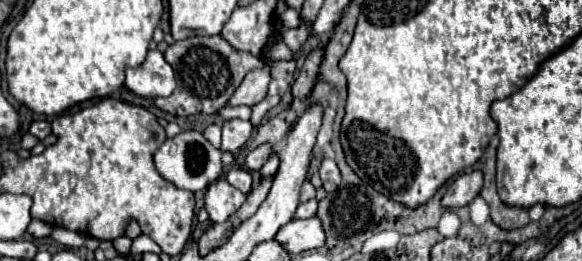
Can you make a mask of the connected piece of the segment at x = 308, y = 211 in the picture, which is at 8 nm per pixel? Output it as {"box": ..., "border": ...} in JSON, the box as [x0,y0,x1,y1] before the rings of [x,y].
{"box":[295,199,317,219],"border":[[[311,199],[307,203],[301,203],[295,211],[295,219],[309,219],[317,213],[317,199]]]}

